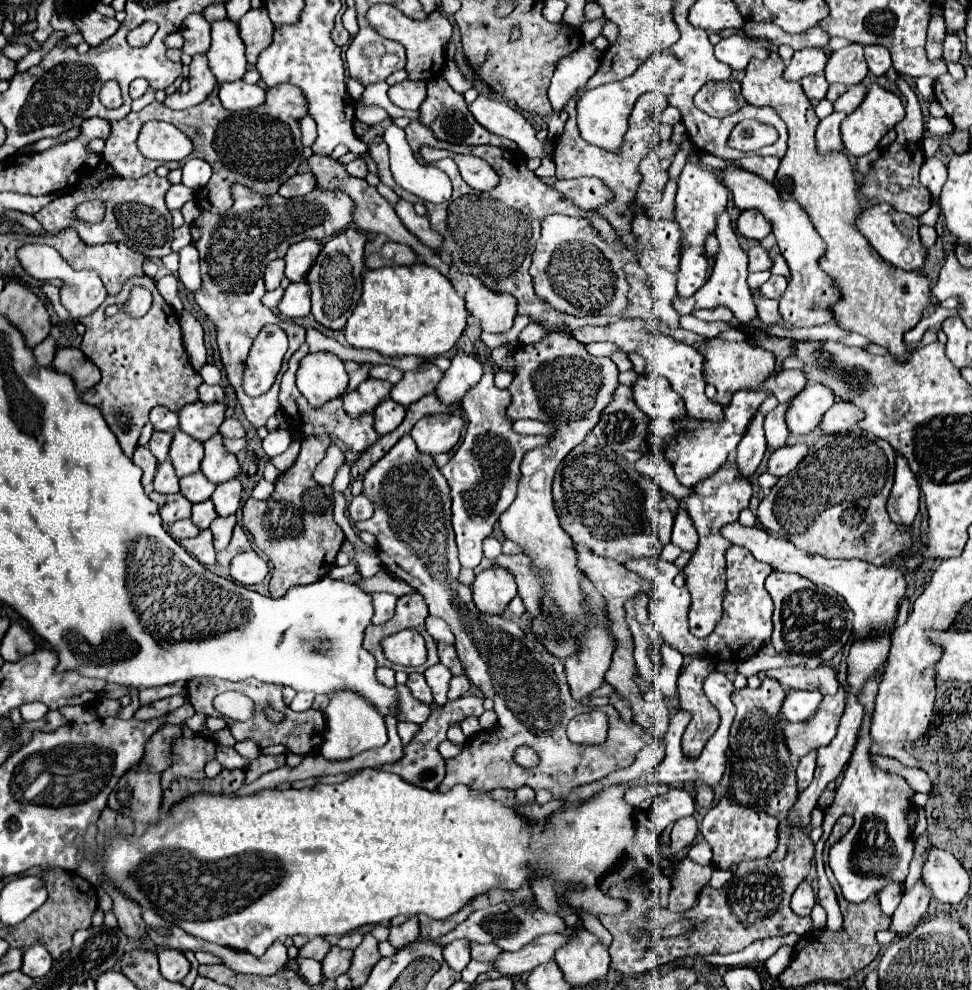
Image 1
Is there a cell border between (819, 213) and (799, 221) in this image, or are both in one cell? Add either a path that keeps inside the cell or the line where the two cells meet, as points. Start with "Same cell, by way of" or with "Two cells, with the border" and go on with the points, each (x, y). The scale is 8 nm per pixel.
Two cells, with the border (773, 183), (781, 198), (799, 202), (809, 215), (815, 230), (821, 235), (823, 242), (826, 244), (826, 252), (821, 258), (819, 266), (824, 270)

